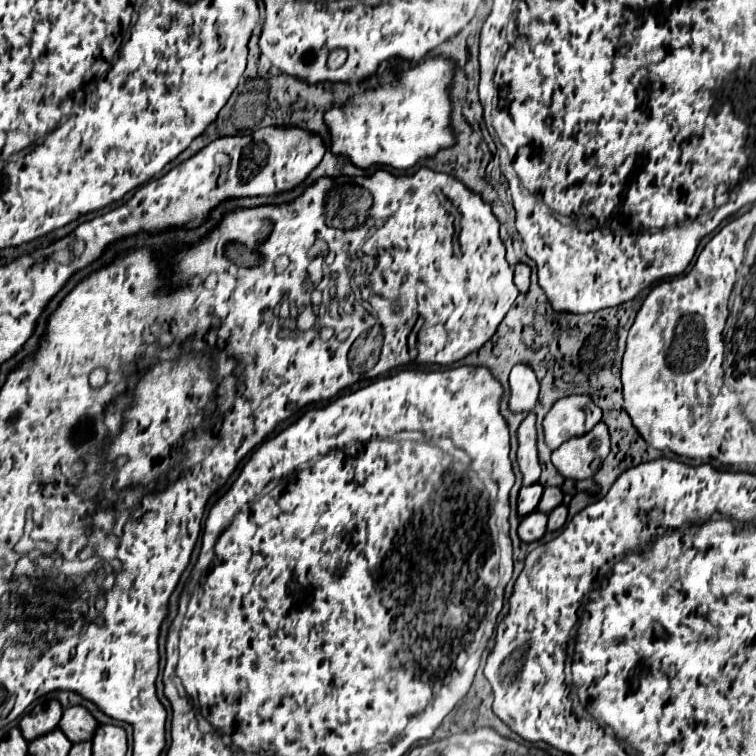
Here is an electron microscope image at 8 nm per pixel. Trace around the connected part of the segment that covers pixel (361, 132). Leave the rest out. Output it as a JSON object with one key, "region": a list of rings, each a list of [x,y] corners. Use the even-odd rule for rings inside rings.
{"region":[[[444,56],[430,58],[398,76],[395,68],[386,69],[378,90],[358,94],[344,102],[342,108],[326,112],[326,124],[332,134],[332,152],[350,156],[360,168],[388,164],[406,170],[420,158],[434,156],[436,150],[452,146],[456,140],[450,130],[450,82],[452,62]]]}

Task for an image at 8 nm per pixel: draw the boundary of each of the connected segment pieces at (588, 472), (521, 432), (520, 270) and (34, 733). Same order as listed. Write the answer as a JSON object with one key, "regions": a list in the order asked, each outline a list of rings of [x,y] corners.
{"regions":[[[[604,422],[596,424],[584,438],[572,438],[552,452],[552,464],[556,470],[570,480],[592,478],[602,466],[610,452],[608,426]]],[[[530,412],[520,428],[518,428],[518,466],[522,472],[522,486],[532,486],[540,478],[540,462],[538,462],[538,452],[536,452],[536,414]]],[[[522,262],[516,264],[516,268],[514,268],[514,282],[516,282],[520,292],[528,290],[528,286],[530,286],[530,268],[526,264],[522,264]]],[[[42,700],[20,720],[22,736],[30,742],[42,734],[48,734],[58,726],[60,718],[62,718],[62,704],[58,700]]]]}

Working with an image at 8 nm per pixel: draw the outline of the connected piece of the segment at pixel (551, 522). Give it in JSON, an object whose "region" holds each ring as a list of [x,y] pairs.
{"region":[[[564,504],[556,506],[556,510],[552,510],[552,512],[548,514],[548,532],[560,530],[560,528],[566,524],[566,514],[568,514],[568,510],[566,510]]]}

